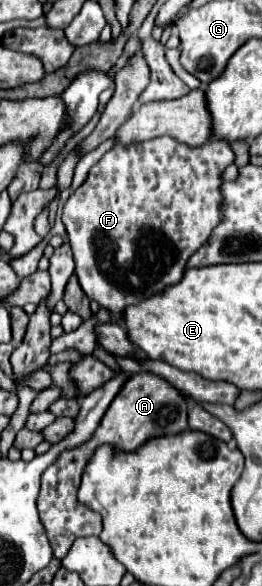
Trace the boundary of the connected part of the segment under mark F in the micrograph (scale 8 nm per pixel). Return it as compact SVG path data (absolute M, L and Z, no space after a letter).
M163 136L163 138L145 140L145 142L135 142L135 144L129 144L129 146L115 146L89 170L87 180L69 196L69 200L63 206L63 224L65 224L67 236L69 236L69 244L71 244L73 256L75 256L75 266L77 266L75 274L79 278L79 284L81 284L83 292L91 300L101 304L105 310L109 310L113 322L121 322L123 320L123 310L127 306L141 304L143 300L151 298L153 294L163 292L167 286L173 286L183 278L185 264L187 264L189 256L195 254L205 244L205 240L209 238L213 228L221 222L221 204L223 204L223 196L221 196L223 180L221 180L221 174L229 164L233 164L233 160L235 160L235 154L233 154L231 146L225 144L225 140L209 140L207 144L193 148L193 146L187 146L187 144L179 142L179 140L173 140L171 136Z

